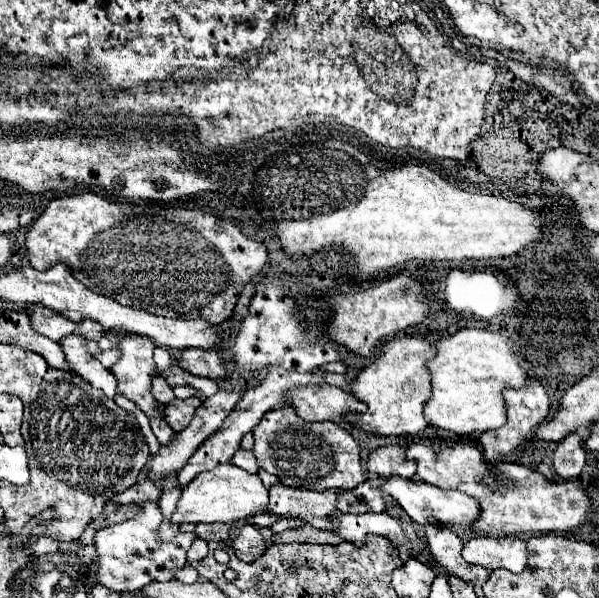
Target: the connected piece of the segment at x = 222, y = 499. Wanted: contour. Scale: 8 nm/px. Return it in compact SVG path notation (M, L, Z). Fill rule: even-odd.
M220 464L214 470L198 474L188 486L182 488L182 498L172 516L172 522L232 522L248 520L256 514L266 514L268 510L268 490L258 474L248 474L234 464Z

